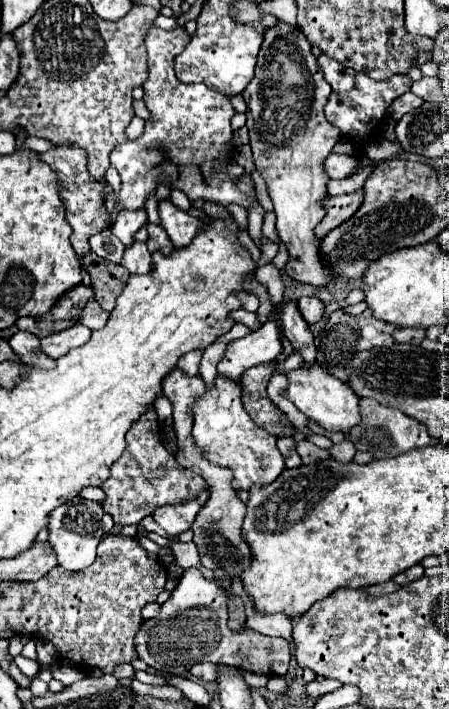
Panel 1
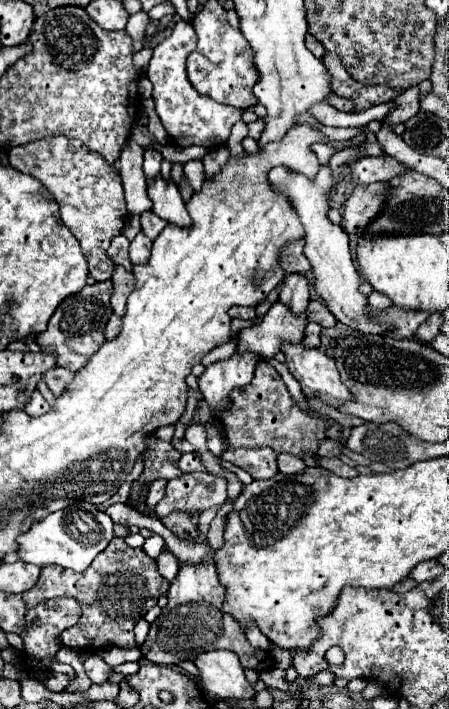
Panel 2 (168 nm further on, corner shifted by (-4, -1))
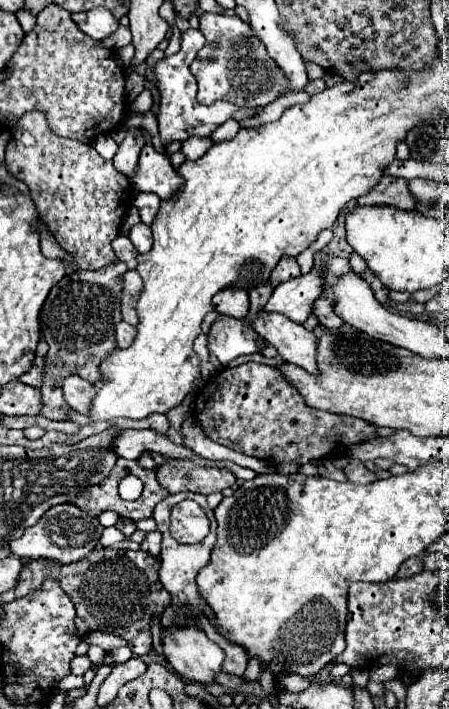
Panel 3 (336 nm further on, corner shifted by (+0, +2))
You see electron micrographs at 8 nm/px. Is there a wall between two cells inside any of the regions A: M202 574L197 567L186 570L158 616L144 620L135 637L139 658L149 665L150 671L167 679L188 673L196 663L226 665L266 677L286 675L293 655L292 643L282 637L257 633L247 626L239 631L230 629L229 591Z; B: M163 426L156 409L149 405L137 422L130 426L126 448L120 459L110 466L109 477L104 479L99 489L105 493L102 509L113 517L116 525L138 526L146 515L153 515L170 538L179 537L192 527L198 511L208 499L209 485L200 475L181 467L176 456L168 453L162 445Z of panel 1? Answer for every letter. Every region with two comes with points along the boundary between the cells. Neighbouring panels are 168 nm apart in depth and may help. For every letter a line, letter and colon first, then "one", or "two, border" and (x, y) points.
A: one
B: two, border (208, 490), (206, 489), (196, 498), (187, 502), (158, 506), (152, 514)

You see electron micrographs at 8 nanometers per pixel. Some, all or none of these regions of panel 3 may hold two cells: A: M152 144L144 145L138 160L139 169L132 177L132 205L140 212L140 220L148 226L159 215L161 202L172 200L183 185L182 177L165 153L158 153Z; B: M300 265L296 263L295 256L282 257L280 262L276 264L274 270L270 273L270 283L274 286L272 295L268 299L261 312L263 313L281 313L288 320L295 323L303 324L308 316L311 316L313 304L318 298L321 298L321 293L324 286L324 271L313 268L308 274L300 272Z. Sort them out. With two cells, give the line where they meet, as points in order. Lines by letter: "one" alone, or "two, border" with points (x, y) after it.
A: two, border (134, 192), (151, 191), (161, 201)
B: two, border (302, 275), (280, 282), (274, 287)

